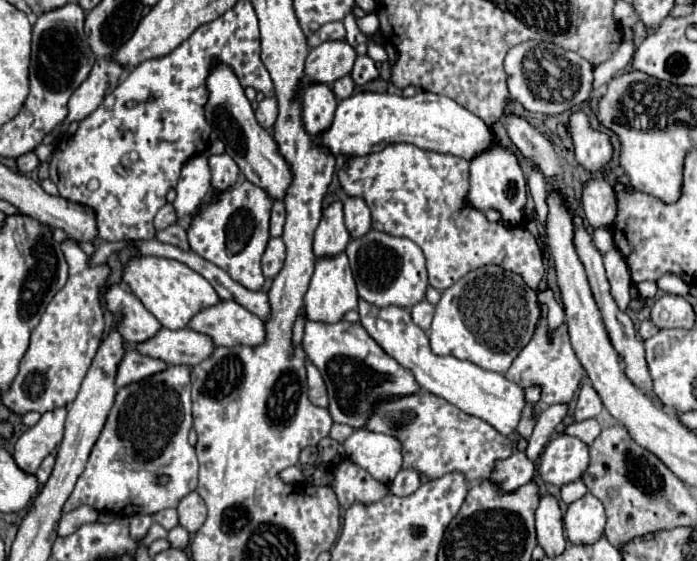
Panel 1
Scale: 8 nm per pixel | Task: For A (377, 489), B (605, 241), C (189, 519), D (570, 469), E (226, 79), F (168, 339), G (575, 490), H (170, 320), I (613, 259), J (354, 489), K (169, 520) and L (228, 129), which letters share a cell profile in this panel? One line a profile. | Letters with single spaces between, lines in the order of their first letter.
A J
B
C
D
E L
F
G
H
I
K

